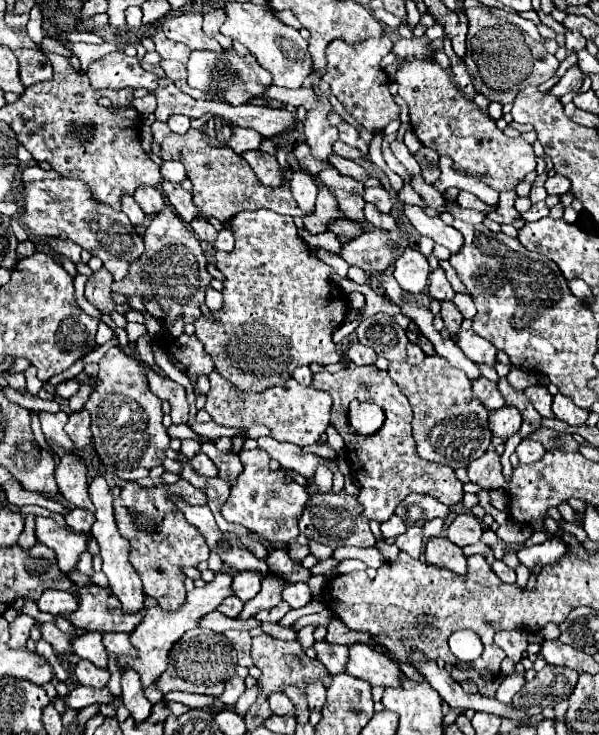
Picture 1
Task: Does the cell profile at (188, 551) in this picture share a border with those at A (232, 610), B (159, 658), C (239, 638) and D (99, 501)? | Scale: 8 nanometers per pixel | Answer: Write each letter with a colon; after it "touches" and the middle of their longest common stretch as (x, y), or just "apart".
A: apart
B: touches (176, 607)
C: apart
D: touches (129, 548)

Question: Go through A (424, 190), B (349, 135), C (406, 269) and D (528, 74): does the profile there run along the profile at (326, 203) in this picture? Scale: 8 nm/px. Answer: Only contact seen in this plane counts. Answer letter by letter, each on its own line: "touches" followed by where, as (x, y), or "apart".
A: apart
B: apart
C: apart
D: apart

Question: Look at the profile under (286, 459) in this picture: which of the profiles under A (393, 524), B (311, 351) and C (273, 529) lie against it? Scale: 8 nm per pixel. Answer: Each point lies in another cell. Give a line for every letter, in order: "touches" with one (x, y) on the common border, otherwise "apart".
A: apart
B: apart
C: touches (265, 451)

